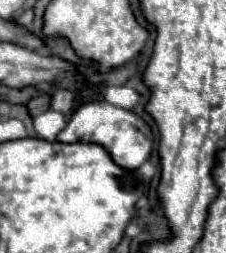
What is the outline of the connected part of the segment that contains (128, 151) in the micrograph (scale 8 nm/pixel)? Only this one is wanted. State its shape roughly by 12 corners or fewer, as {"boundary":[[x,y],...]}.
{"boundary":[[107,101],[81,105],[59,143],[97,143],[135,171],[153,133],[133,111]]}

